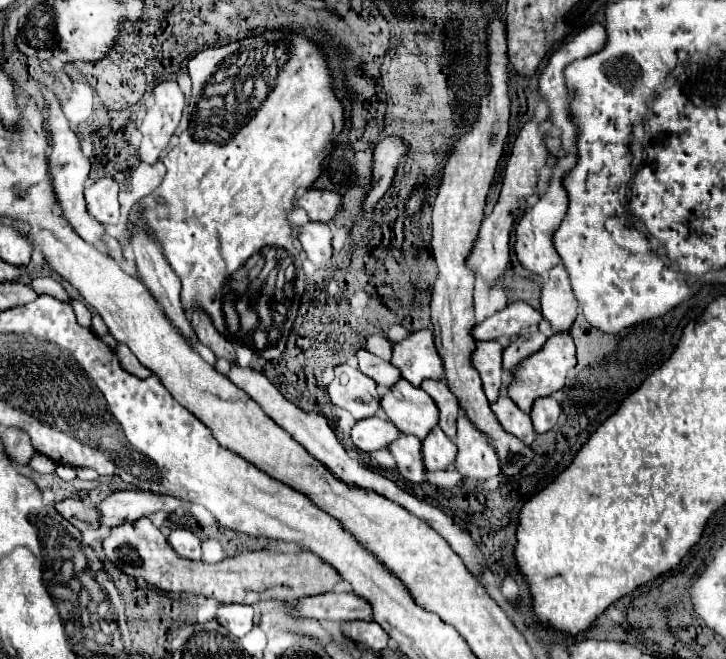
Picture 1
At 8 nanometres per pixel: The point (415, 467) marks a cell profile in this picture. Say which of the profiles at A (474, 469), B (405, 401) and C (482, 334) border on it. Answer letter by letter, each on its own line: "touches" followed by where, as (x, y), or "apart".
A: apart
B: touches (413, 435)
C: apart

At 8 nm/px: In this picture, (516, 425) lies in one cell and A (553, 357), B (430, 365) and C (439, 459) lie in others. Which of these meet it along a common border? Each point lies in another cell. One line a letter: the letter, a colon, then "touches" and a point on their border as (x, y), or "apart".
A: touches (515, 404)
B: apart
C: apart

